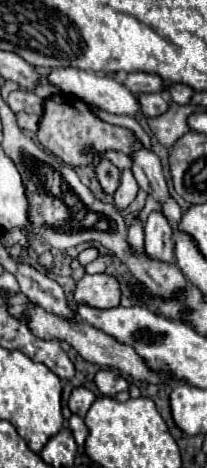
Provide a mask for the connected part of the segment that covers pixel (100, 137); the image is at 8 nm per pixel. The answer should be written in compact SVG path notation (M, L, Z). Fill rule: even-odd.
M54 94L44 100L44 114L38 122L36 138L46 150L50 150L52 154L62 158L62 162L66 162L70 166L86 166L86 164L94 162L92 154L82 156L82 148L86 144L92 144L92 148L98 152L116 150L116 152L132 154L132 152L140 150L140 140L136 138L136 134L132 130L122 128L122 126L112 126L112 124L100 120L84 100L76 98L76 104L72 104L72 98L68 98L64 94Z

